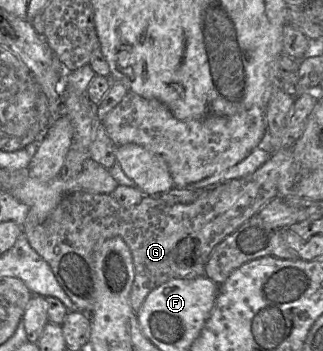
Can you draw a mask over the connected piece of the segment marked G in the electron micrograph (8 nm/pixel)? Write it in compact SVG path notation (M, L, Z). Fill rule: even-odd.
M292 147L271 154L270 158L251 175L234 179L225 184L206 188L199 192L195 201L189 204L168 205L159 196L144 196L142 201L125 208L110 194L75 192L66 195L50 216L39 222L34 211L29 211L23 225L30 246L49 264L59 285L73 302L75 309L86 314L94 306L94 269L93 255L107 239L120 237L129 247L135 269L135 278L130 292L130 304L135 313L143 305L152 290L163 283L177 278L179 264L186 258L197 257L197 262L208 262L214 248L244 222L255 216L278 194L278 181L285 175L293 161Z

